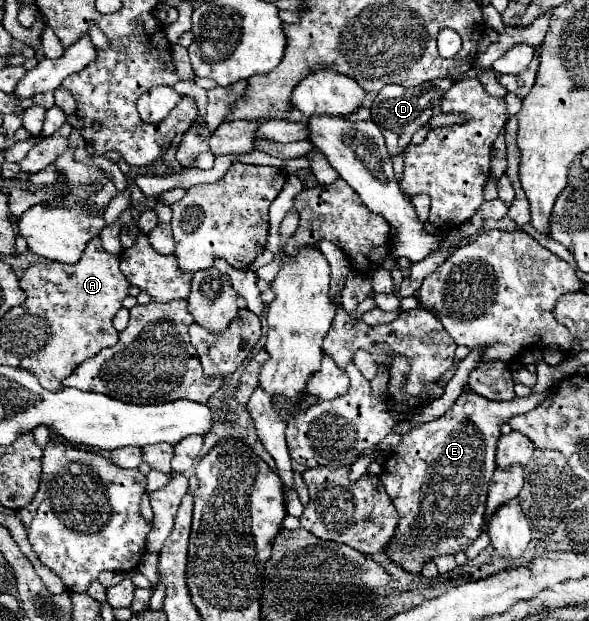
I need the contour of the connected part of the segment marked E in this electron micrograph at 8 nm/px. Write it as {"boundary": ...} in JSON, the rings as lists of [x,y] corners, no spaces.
{"boundary":[[[466,390],[456,404],[438,420],[413,427],[402,434],[400,444],[386,456],[380,482],[398,510],[398,526],[384,554],[410,574],[420,574],[426,562],[442,554],[466,550],[486,524],[486,494],[496,462],[500,426],[516,414],[526,414],[542,400],[548,390],[514,398],[510,402],[484,400]]]}

